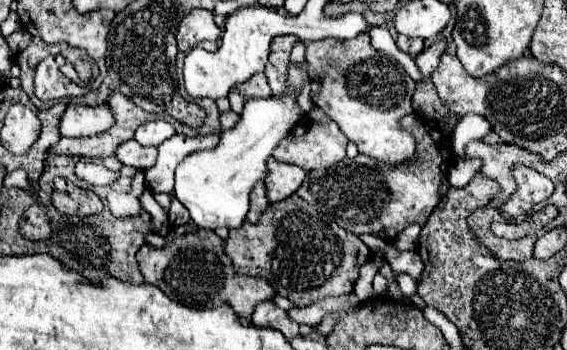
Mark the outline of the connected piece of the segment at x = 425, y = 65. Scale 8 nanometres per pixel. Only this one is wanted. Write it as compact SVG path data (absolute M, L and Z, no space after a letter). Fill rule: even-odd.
M437 41L435 45L429 45L425 51L421 51L421 55L415 57L415 63L419 67L419 71L423 73L423 77L431 77L431 73L435 71L441 53L447 49L447 41Z

